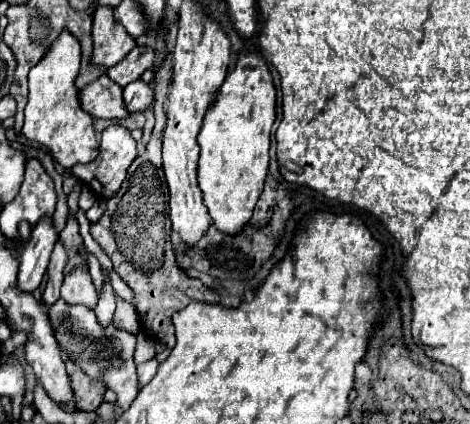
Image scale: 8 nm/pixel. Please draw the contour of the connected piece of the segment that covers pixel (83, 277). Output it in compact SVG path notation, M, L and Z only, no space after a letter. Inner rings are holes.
M75 267L69 271L69 275L65 275L61 297L67 303L83 303L89 307L97 305L97 291L89 275L89 267Z

